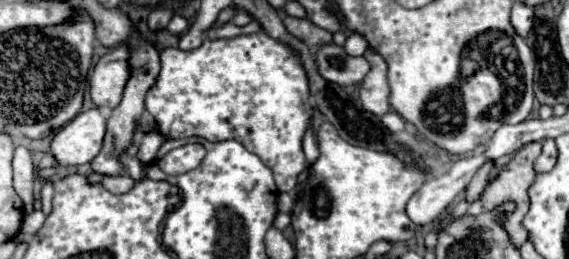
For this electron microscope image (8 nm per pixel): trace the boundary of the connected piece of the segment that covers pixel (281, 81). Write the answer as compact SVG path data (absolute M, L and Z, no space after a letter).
M256 32L256 34L242 34L236 38L218 38L218 40L204 40L200 48L184 52L180 48L166 48L162 50L162 74L158 74L154 86L148 90L146 94L146 110L154 116L154 120L158 122L158 130L164 138L190 138L190 136L198 136L210 142L224 142L224 140L236 140L240 142L246 150L250 150L252 154L258 154L260 160L272 170L276 186L280 192L288 192L292 194L294 186L296 186L296 178L298 174L306 168L306 158L302 152L302 138L308 130L308 122L312 118L312 106L310 106L310 88L308 88L308 76L306 70L300 66L300 58L296 58L296 50L292 50L288 44L270 38L266 32Z

